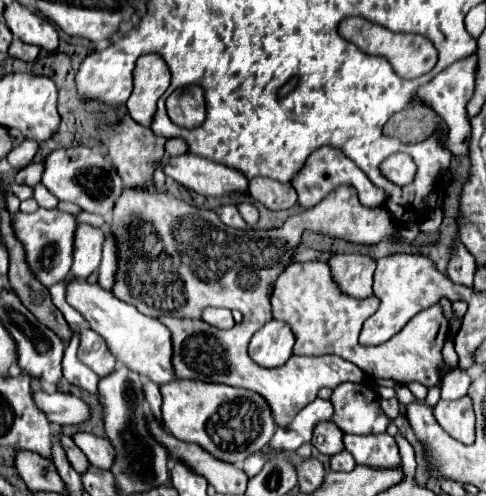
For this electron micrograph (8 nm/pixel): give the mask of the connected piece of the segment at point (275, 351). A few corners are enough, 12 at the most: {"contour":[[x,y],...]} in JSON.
{"contour":[[267,322],[249,342],[249,356],[279,368],[293,356],[295,334]]}

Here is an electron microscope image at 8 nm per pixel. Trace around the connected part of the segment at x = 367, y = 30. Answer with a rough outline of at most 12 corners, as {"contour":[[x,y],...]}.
{"contour":[[345,18],[339,34],[385,56],[401,78],[437,64],[425,36],[395,34],[365,18]]}

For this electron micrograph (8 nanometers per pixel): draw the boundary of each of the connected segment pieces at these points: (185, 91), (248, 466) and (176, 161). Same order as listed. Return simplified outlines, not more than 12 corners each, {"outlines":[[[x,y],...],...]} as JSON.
{"outlines":[[[177,88],[167,98],[173,124],[195,128],[205,120],[203,88]],[[255,454],[245,460],[243,470],[251,478],[265,464],[263,456]],[[195,154],[157,162],[201,196],[247,190],[247,178]]]}

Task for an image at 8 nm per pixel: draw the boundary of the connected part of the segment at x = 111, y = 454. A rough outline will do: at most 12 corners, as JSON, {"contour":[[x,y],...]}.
{"contour":[[75,434],[75,444],[89,462],[109,470],[115,462],[111,442],[91,434]]}

